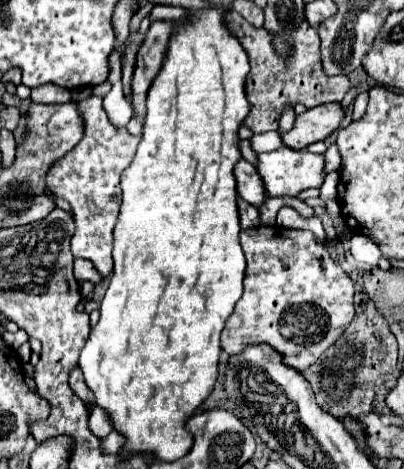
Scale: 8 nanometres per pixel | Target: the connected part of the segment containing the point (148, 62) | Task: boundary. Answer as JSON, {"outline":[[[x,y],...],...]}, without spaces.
{"outline":[[[155,21],[151,23],[145,41],[141,43],[135,59],[135,71],[133,71],[133,81],[131,81],[131,105],[135,117],[144,118],[146,115],[147,89],[157,75],[157,69],[161,67],[161,61],[165,57],[167,41],[173,33],[173,23],[171,21]]]}

